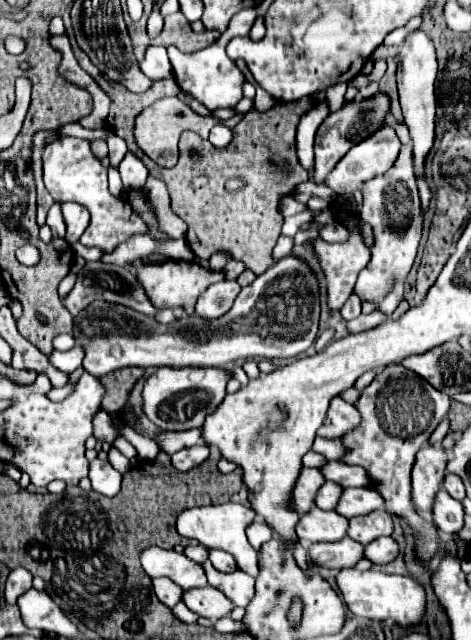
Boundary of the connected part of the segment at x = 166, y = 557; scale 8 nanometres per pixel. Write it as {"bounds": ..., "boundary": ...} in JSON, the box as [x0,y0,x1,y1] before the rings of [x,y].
{"bounds":[140,547,206,589],"boundary":[[[146,547],[140,553],[140,565],[148,577],[168,577],[178,583],[182,589],[190,587],[206,587],[206,575],[202,565],[190,561],[186,555],[174,549],[160,549],[160,547]]]}

